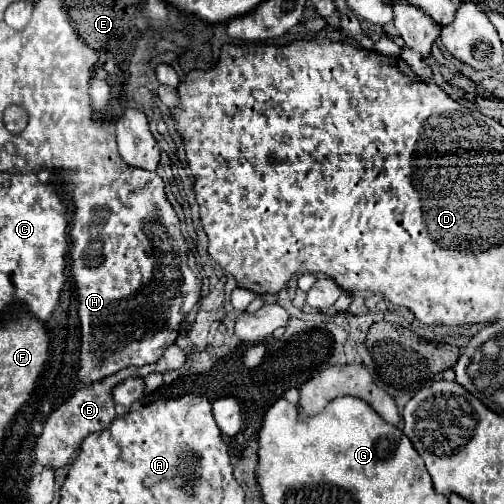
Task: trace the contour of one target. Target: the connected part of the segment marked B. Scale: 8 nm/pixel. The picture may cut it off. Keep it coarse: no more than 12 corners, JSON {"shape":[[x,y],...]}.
{"shape":[[172,344],[150,366],[80,388],[44,424],[36,464],[62,468],[82,440],[116,418],[112,388],[130,376],[176,370]]}

